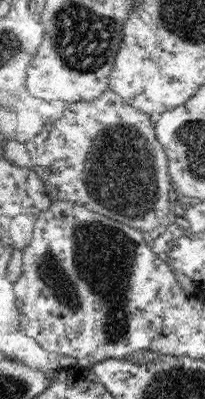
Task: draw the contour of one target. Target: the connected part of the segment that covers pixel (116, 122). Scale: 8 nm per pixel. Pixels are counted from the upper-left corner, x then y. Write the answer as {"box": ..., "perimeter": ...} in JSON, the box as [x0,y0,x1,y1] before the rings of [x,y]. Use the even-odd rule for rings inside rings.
{"box":[26,88,170,232],"perimeter":[[[110,88],[103,91],[94,101],[70,102],[64,115],[56,123],[46,125],[38,137],[28,141],[26,149],[30,149],[32,155],[29,167],[36,170],[51,199],[60,200],[60,197],[67,197],[68,200],[83,201],[84,205],[88,205],[102,216],[141,229],[142,232],[152,231],[160,227],[160,223],[168,217],[170,211],[166,177],[170,161],[154,133],[152,137],[144,133],[142,120],[145,117],[139,109],[126,103],[123,97]]]}

